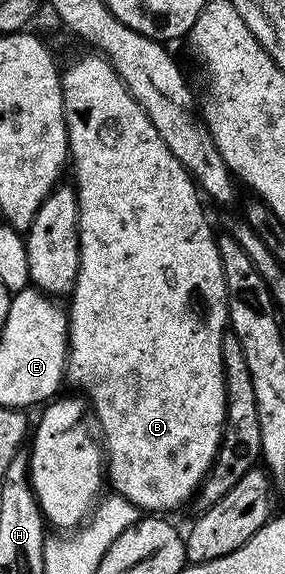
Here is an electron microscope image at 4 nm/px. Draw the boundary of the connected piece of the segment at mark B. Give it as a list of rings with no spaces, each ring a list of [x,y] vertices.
[[[91,51],[88,57],[83,57],[80,61],[72,63],[68,69],[64,68],[61,73],[63,82],[63,114],[65,115],[65,127],[67,128],[67,147],[69,150],[70,168],[75,168],[75,181],[73,180],[73,188],[77,199],[79,200],[79,254],[81,255],[81,263],[79,264],[79,274],[75,280],[75,287],[69,294],[69,324],[67,327],[67,371],[65,374],[66,384],[69,386],[76,385],[79,390],[85,394],[86,400],[89,402],[90,408],[93,410],[93,417],[99,420],[98,432],[101,434],[101,448],[105,454],[105,477],[112,485],[114,492],[123,496],[131,504],[135,504],[140,511],[146,511],[151,515],[166,514],[166,509],[175,509],[178,505],[183,505],[194,498],[195,493],[199,490],[200,483],[206,479],[211,471],[211,464],[215,462],[215,456],[219,450],[220,443],[223,442],[223,424],[227,418],[227,392],[225,391],[225,375],[223,374],[223,360],[221,359],[221,343],[223,342],[223,334],[228,328],[227,319],[227,288],[225,287],[225,271],[221,271],[221,255],[217,251],[217,233],[211,230],[211,221],[207,218],[207,213],[203,210],[204,198],[201,196],[200,190],[197,188],[194,177],[188,173],[187,169],[175,158],[173,151],[169,151],[169,147],[165,147],[165,139],[161,139],[161,135],[157,135],[157,127],[153,127],[153,123],[149,123],[149,115],[137,103],[137,99],[133,99],[133,95],[129,95],[129,91],[125,87],[125,83],[117,75],[117,71],[107,62],[102,55]]]

